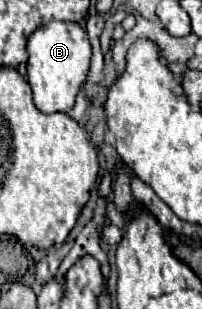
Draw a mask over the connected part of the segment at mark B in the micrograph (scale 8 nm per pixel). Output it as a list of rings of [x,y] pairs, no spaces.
[[[51,21],[29,37],[27,53],[27,83],[33,89],[35,107],[43,113],[67,113],[73,107],[75,97],[89,75],[91,43],[87,33],[81,29],[79,23]]]

